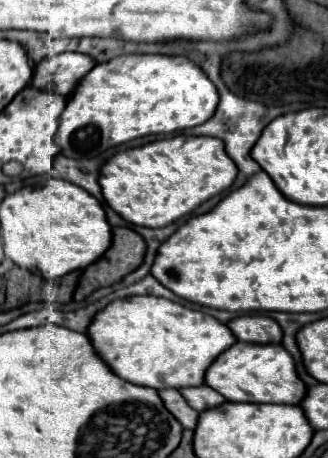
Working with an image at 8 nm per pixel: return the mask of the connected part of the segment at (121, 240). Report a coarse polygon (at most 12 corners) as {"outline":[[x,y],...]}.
{"outline":[[114,227],[110,249],[84,269],[74,291],[82,301],[142,263],[146,243]]}

